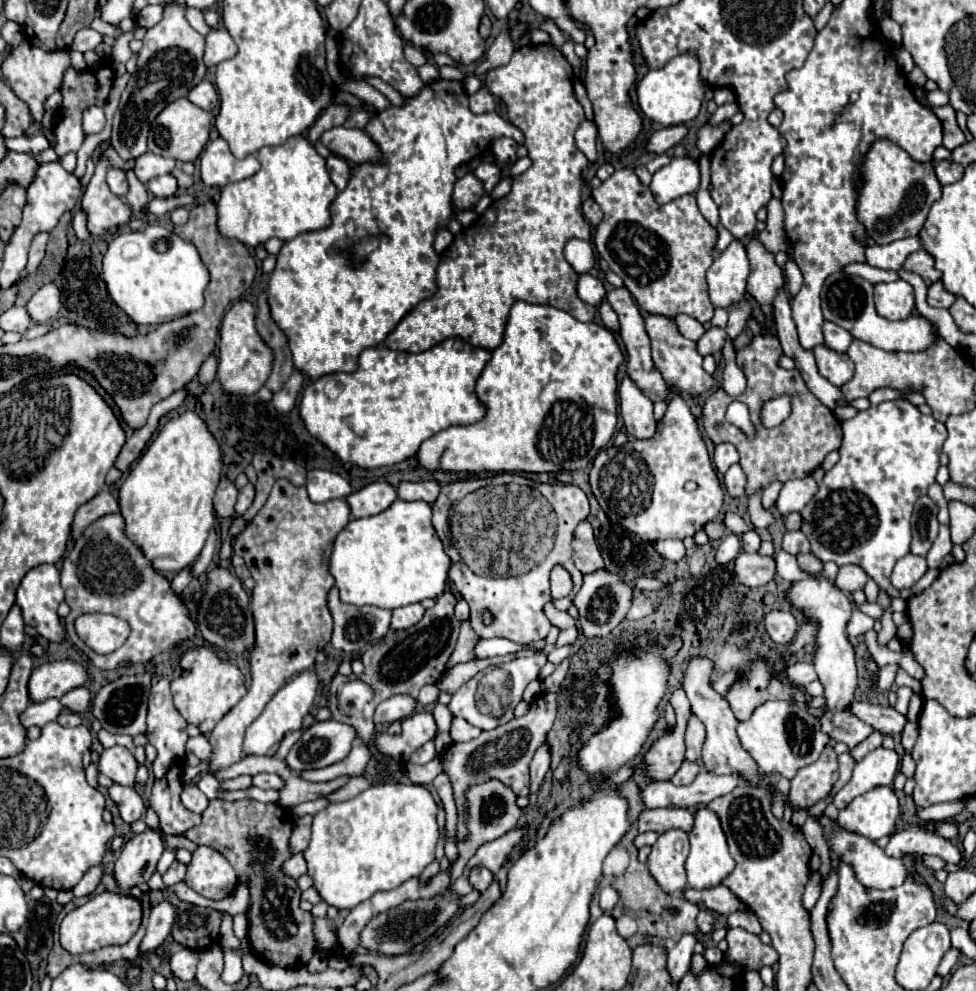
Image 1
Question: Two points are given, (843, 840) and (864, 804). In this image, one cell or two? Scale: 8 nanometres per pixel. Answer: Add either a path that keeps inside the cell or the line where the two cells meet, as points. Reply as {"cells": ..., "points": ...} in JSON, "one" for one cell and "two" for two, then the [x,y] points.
{"cells":"two","points":[[836,820],[836,822],[841,827],[843,827],[843,829],[846,829],[851,833],[864,835],[865,837],[868,837],[869,839],[876,841]]}

